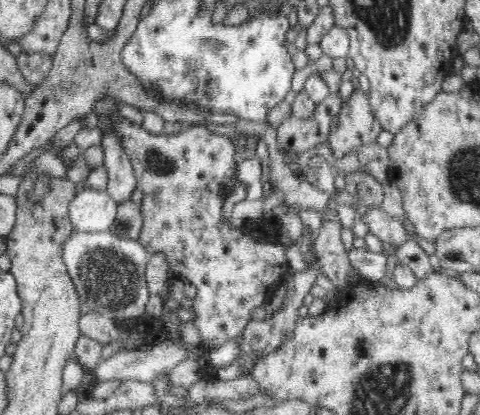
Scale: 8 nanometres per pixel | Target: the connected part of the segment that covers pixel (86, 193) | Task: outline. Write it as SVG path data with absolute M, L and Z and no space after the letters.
M86 188L77 193L69 204L69 217L76 231L109 230L116 220L117 206L107 189Z

